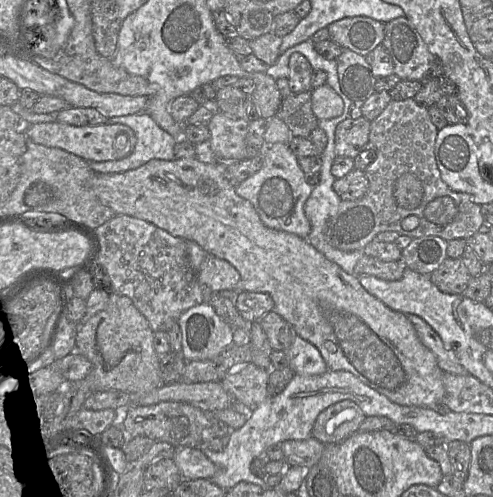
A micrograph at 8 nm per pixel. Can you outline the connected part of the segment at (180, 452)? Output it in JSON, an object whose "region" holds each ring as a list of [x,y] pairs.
{"region":[[[176,448],[173,460],[179,468],[183,480],[210,480],[218,470],[200,448]]]}

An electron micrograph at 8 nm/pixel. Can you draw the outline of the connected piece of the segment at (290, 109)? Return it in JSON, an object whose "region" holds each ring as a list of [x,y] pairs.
{"region":[[[312,92],[291,93],[282,99],[276,116],[289,128],[292,137],[309,138],[318,127],[318,120],[312,111]]]}

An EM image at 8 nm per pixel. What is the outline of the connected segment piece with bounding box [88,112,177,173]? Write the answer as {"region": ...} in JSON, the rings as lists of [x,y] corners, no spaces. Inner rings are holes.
{"region":[[[146,112],[112,117],[109,124],[124,124],[135,133],[137,142],[133,152],[118,160],[88,161],[96,173],[120,173],[136,169],[152,159],[171,161],[175,159],[177,140],[160,128]]]}

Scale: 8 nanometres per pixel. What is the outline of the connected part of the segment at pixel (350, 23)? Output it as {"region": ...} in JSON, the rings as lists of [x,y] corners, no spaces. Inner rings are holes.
{"region":[[[368,16],[345,17],[327,27],[330,39],[341,48],[367,56],[383,43],[385,24]]]}

